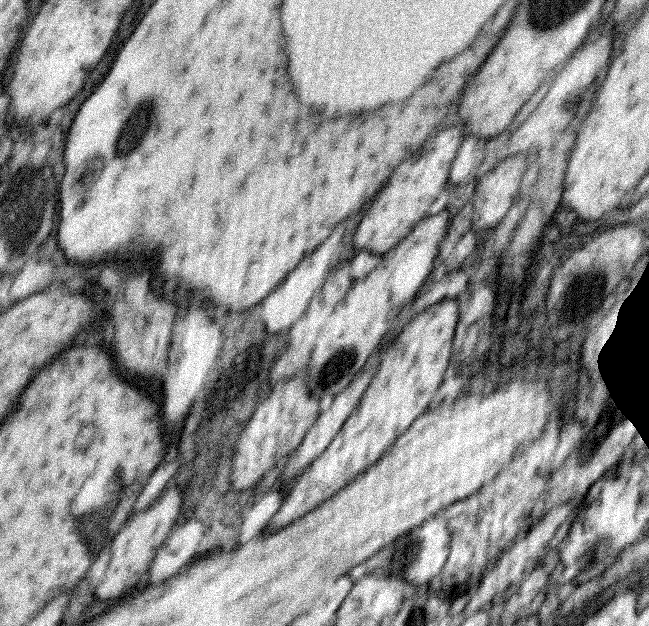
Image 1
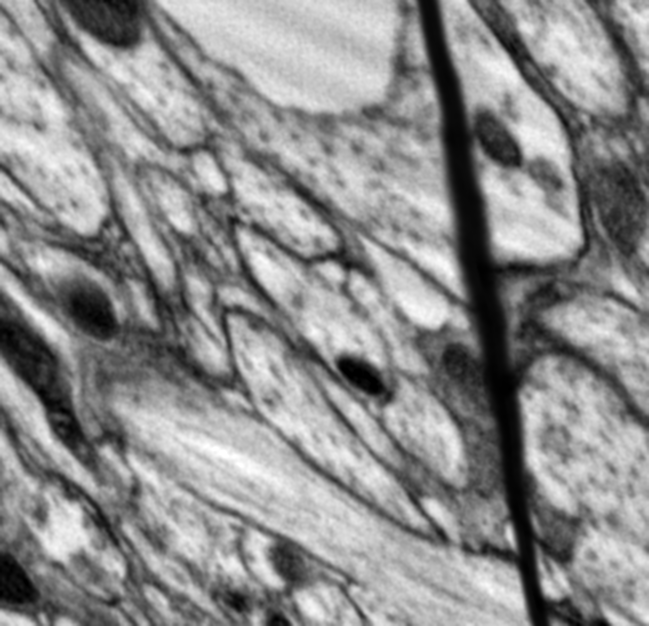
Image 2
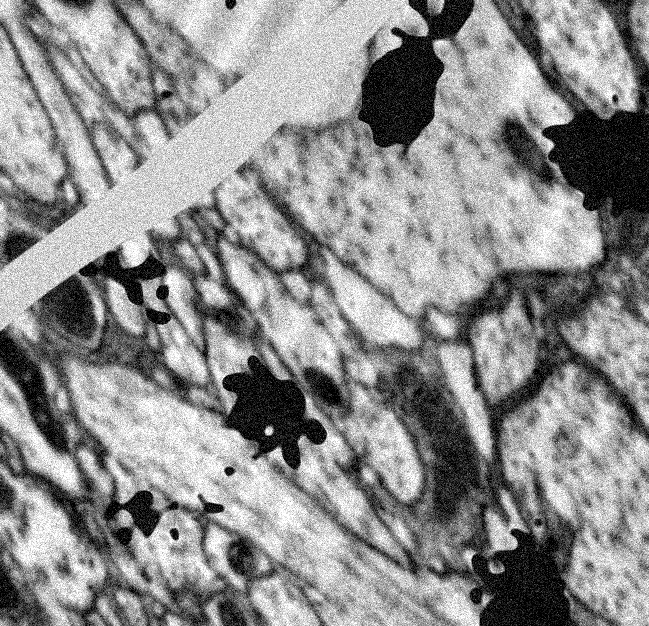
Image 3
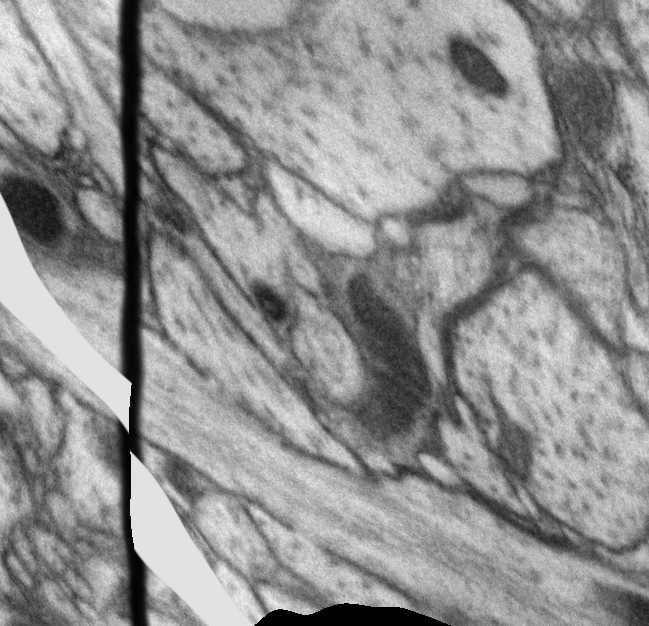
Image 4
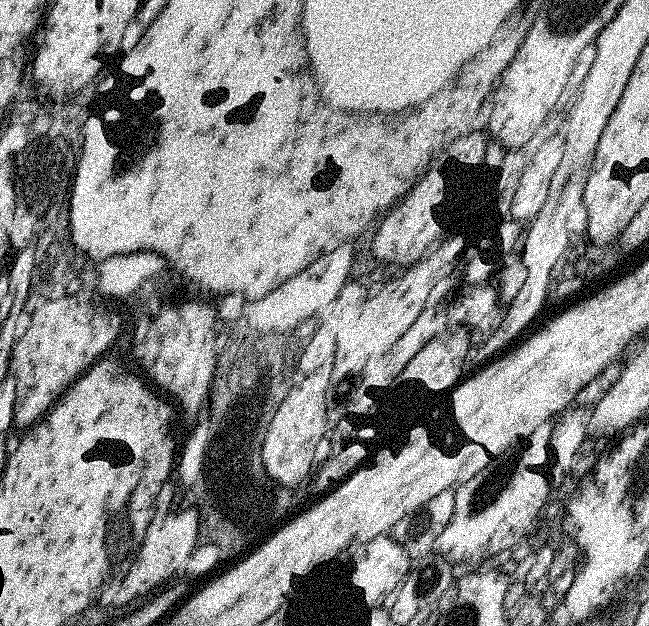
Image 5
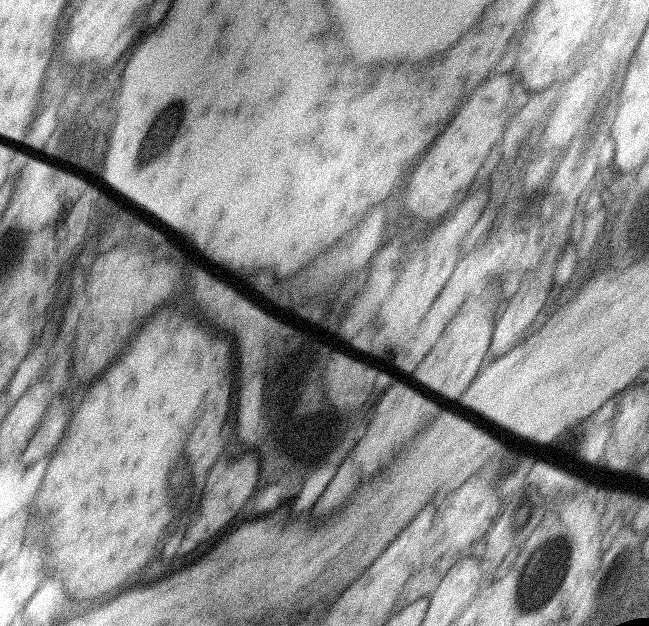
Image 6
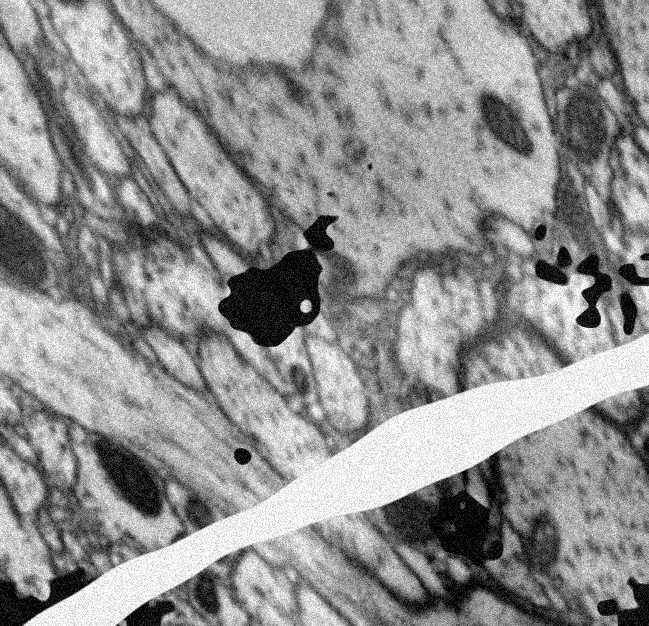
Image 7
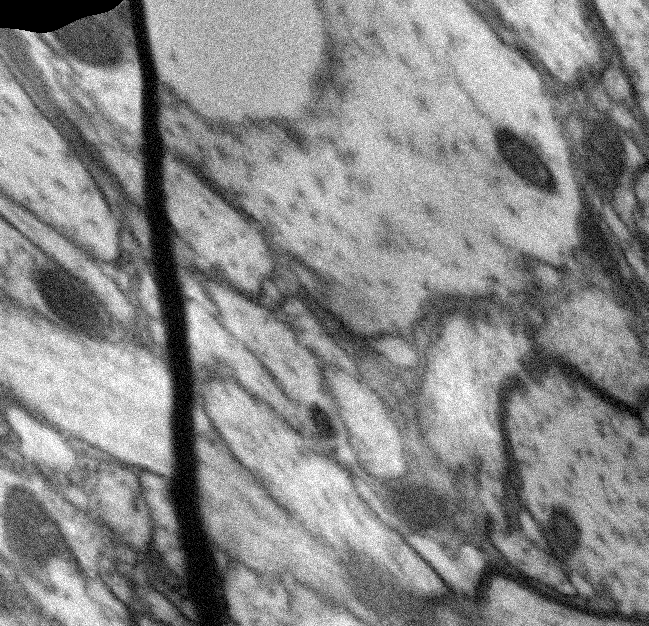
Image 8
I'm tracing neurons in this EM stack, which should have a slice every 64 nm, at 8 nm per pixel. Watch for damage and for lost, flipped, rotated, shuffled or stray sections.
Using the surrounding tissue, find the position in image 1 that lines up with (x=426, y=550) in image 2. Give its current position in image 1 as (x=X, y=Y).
(x=274, y=547)

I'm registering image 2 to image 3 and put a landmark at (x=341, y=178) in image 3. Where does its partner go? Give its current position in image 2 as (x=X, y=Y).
(x=374, y=164)

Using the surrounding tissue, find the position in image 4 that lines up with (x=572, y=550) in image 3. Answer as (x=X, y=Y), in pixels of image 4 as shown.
(x=534, y=460)

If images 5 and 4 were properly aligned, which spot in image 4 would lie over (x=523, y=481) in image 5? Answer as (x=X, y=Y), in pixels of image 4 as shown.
(x=80, y=451)

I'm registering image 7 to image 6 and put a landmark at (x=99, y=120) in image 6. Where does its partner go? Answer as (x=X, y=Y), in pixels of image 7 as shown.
(x=564, y=102)

